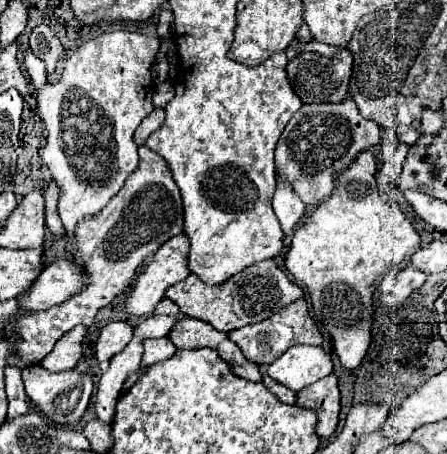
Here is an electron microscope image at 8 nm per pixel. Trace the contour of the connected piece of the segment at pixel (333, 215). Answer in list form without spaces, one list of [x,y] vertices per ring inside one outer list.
[[[362,151],[358,159],[338,175],[334,193],[318,205],[318,209],[294,231],[292,247],[286,253],[288,271],[308,287],[312,297],[314,315],[320,317],[320,325],[332,335],[334,349],[346,369],[356,369],[370,347],[370,329],[374,323],[374,291],[376,281],[382,281],[390,267],[400,265],[408,251],[420,247],[420,235],[406,219],[406,215],[394,203],[386,203],[378,195],[376,187],[376,157],[370,151]]]

